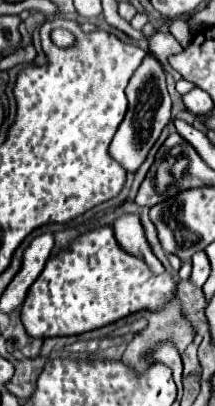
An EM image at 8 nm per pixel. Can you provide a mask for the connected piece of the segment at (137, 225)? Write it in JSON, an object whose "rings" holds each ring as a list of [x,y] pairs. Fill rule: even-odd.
{"rings":[[[125,213],[125,215],[117,217],[115,223],[113,223],[113,231],[115,231],[115,237],[117,237],[119,245],[127,253],[131,253],[135,257],[141,257],[149,265],[149,269],[155,271],[155,273],[163,273],[165,271],[161,261],[151,251],[151,245],[149,245],[147,237],[145,237],[143,223],[141,223],[139,215]]]}

